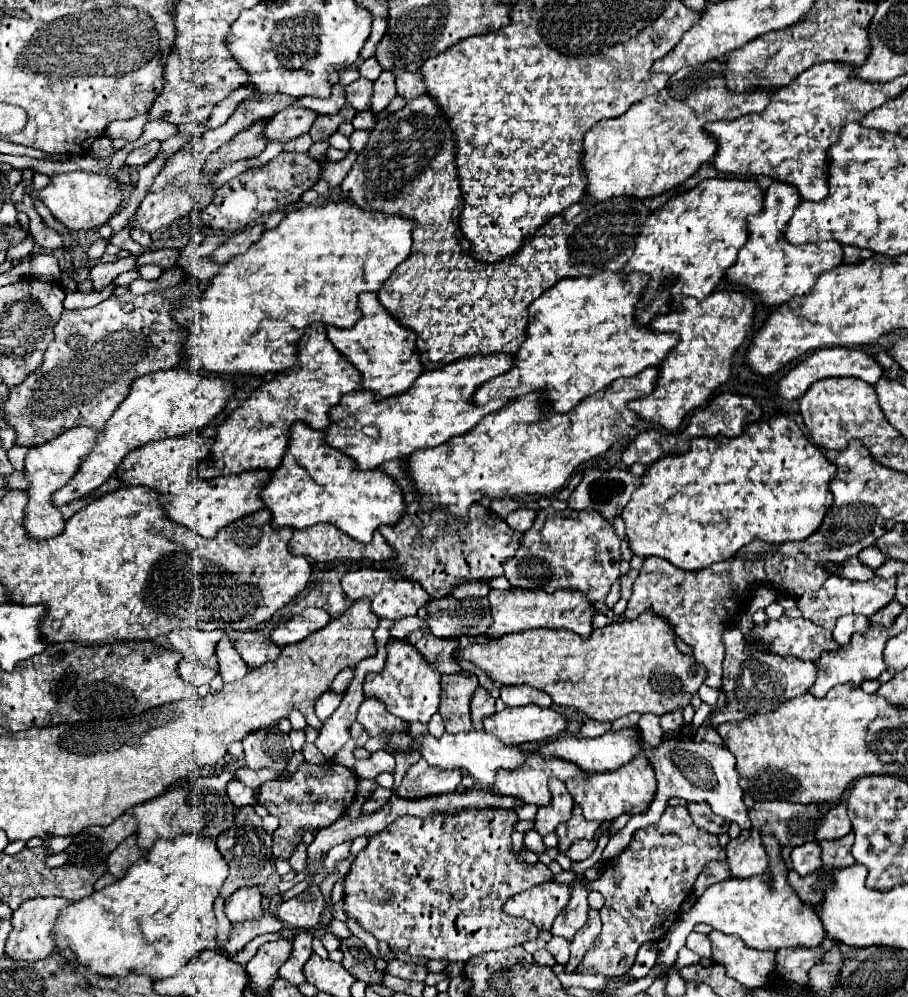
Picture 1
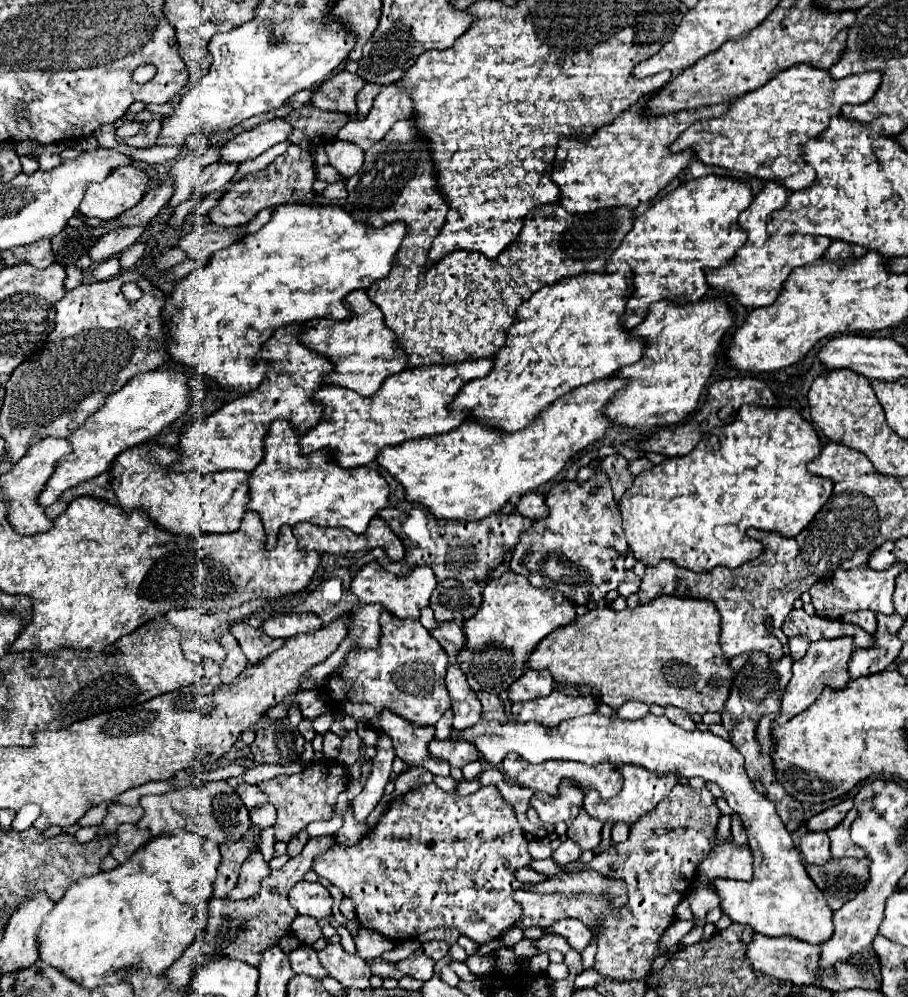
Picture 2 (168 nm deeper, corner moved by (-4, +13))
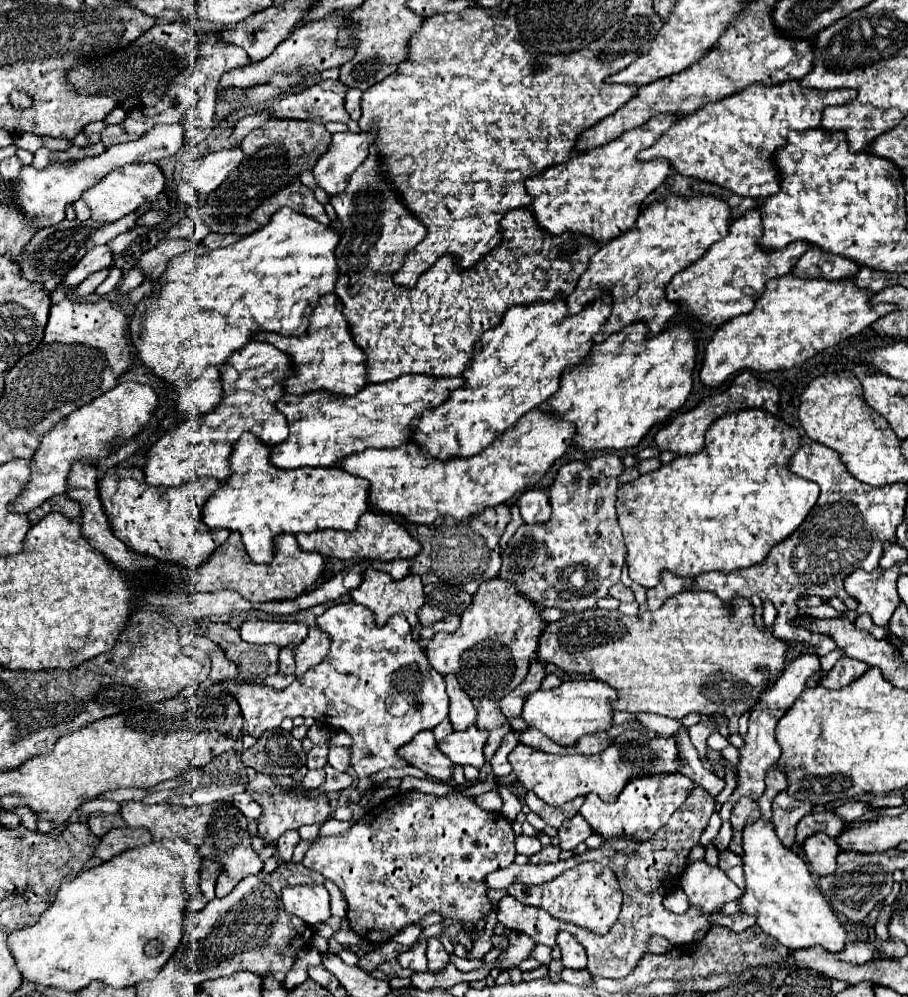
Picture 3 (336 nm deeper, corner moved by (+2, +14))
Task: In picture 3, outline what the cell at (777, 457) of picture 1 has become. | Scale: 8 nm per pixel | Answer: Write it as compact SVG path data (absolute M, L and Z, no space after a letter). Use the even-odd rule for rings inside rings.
M742 409L742 411L726 413L726 415L722 415L720 419L716 419L710 425L710 429L706 431L706 445L704 445L704 449L700 453L676 457L668 465L662 465L656 471L640 475L636 481L630 481L630 483L624 483L622 487L618 487L616 513L618 513L618 523L620 523L620 529L624 533L624 541L626 541L626 547L628 547L626 563L628 563L630 579L640 583L642 587L650 589L650 587L658 585L660 571L664 571L664 569L672 571L678 577L690 577L690 575L702 575L702 573L708 573L708 571L730 573L730 571L736 571L736 569L744 569L744 567L752 567L756 563L762 563L766 559L768 551L776 543L784 541L806 519L806 513L810 513L812 505L818 499L818 485L798 477L796 473L790 473L790 469L788 469L788 461L798 449L800 449L800 433L798 433L796 427L788 425L786 421L778 419L772 413L766 413L764 409Z

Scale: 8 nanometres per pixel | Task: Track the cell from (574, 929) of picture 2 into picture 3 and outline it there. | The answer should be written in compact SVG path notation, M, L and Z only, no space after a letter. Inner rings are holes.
M562 931L562 933L558 933L556 943L562 949L564 967L570 967L570 969L586 967L586 951L582 949L582 945L578 945L578 941L574 941L574 935L570 935L568 931Z

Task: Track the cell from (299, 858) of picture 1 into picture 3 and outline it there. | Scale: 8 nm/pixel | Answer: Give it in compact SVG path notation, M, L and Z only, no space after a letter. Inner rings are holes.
M294 831L294 833L284 833L284 835L276 841L276 845L278 845L278 857L280 857L282 861L290 861L290 859L292 859L292 853L294 853L294 847L298 845L298 841L300 841L298 831Z

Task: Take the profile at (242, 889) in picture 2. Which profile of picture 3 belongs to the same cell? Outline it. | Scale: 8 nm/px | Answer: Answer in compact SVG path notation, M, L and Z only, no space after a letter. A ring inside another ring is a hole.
M128 801L120 809L122 819L128 827L146 827L152 833L154 841L160 841L164 837L188 837L196 841L196 849L200 857L214 859L220 865L224 865L224 873L216 883L216 897L228 895L244 877L258 875L264 869L264 861L258 857L258 853L252 851L250 845L250 833L248 833L248 819L242 817L242 813L232 803L210 803L200 807L186 807L186 805L146 805L142 801Z

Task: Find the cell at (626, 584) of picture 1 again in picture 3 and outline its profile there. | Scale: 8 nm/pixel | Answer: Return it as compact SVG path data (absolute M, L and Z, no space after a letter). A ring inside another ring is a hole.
M616 583L616 585L610 589L610 595L612 595L614 599L622 601L622 603L632 603L632 601L634 601L634 593L632 593L632 589L624 587L622 583Z

